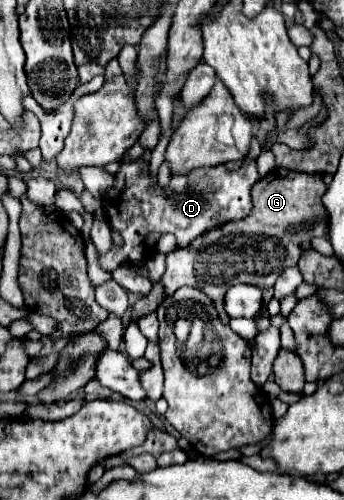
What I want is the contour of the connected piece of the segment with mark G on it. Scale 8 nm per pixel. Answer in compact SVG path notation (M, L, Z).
M273 169L253 185L253 209L247 217L211 229L209 233L191 241L187 247L175 249L167 255L167 271L165 277L159 279L165 297L183 285L197 287L213 301L219 319L225 319L223 297L231 285L247 283L261 289L273 287L285 269L297 265L301 243L327 235L327 215L323 213L319 201L323 191L325 185L319 173Z

